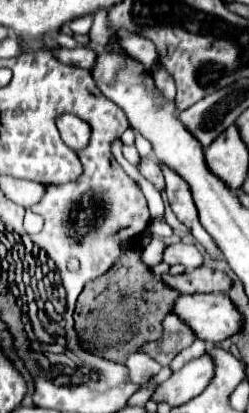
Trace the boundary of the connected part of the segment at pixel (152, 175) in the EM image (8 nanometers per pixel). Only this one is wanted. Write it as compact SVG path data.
M154 156L142 158L140 164L138 164L138 172L140 172L140 168L142 168L144 178L150 180L150 182L152 182L160 192L162 192L162 190L164 190L164 176L162 176L162 170L160 170L156 158L154 158Z

